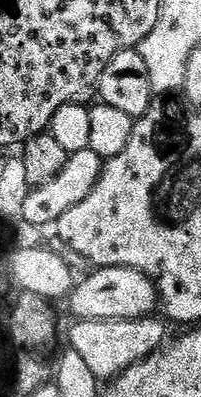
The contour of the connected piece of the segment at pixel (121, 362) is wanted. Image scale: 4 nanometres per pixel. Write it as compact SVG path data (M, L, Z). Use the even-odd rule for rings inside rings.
M141 318L137 321L77 321L69 331L68 344L86 360L98 380L110 381L164 346L167 327L160 318L155 318Z

